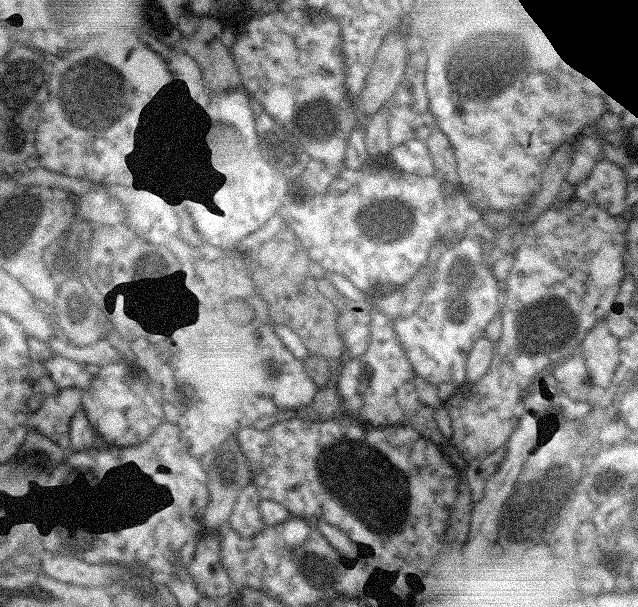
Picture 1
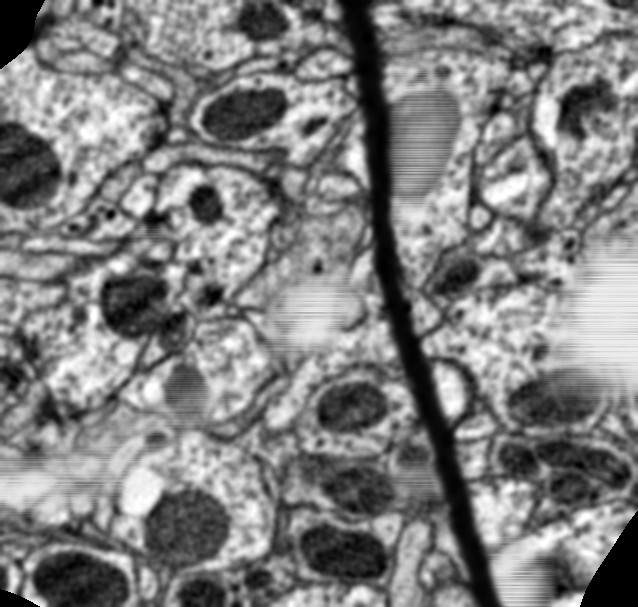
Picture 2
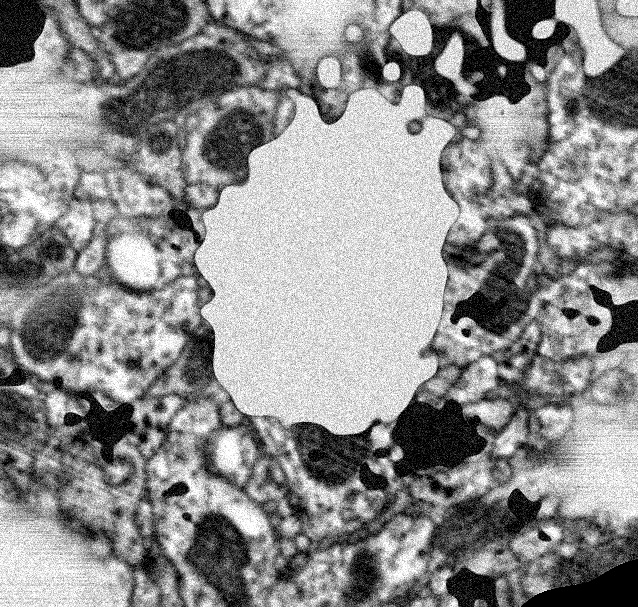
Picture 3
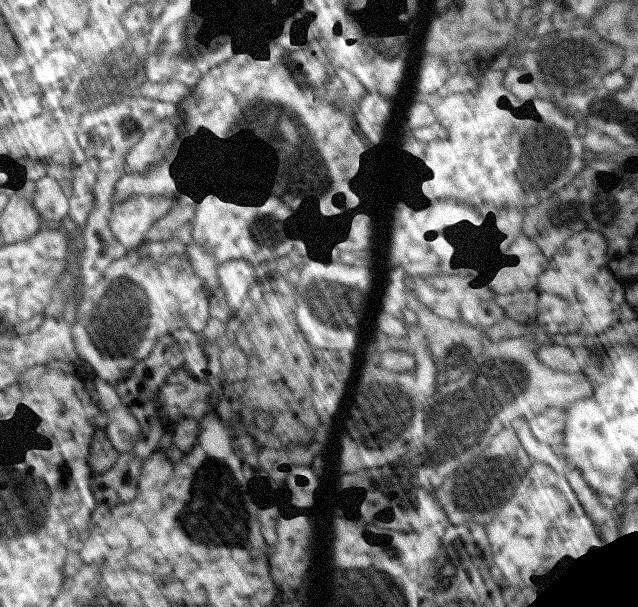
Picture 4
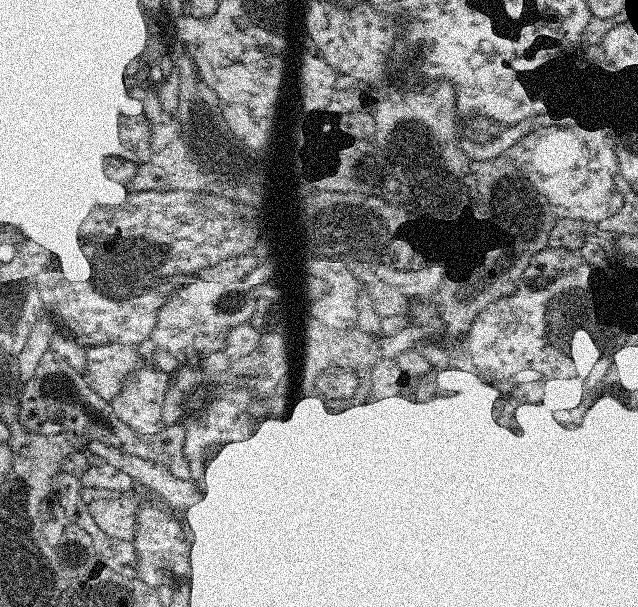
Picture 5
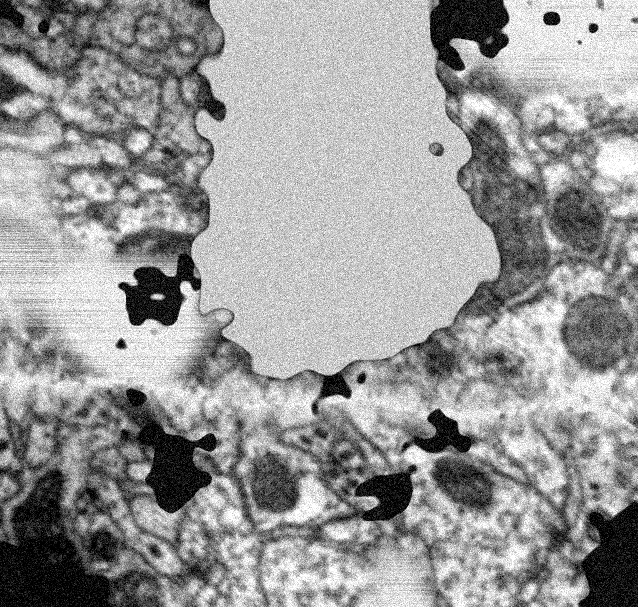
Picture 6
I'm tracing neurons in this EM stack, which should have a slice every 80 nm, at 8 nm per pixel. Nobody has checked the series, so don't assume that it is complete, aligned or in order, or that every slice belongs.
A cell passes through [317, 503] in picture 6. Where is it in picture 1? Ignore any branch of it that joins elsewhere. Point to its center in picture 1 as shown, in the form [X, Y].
[455, 310]

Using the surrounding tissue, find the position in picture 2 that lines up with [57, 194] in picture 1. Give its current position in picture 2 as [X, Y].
[299, 522]

